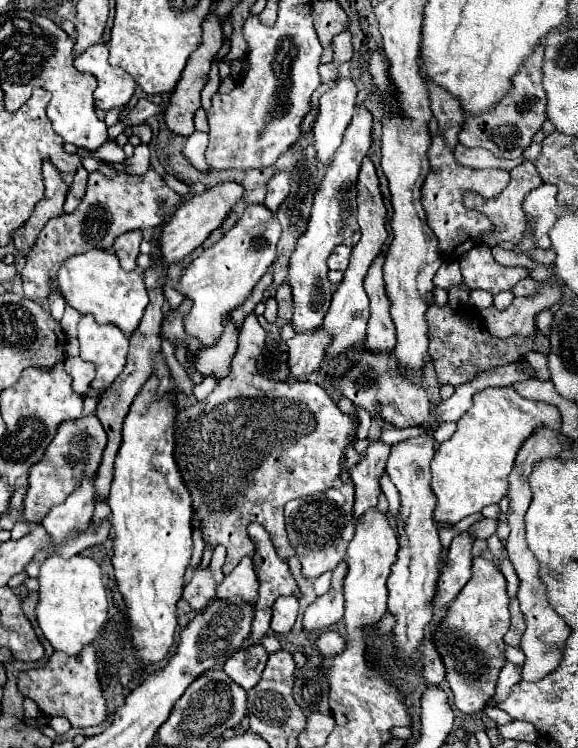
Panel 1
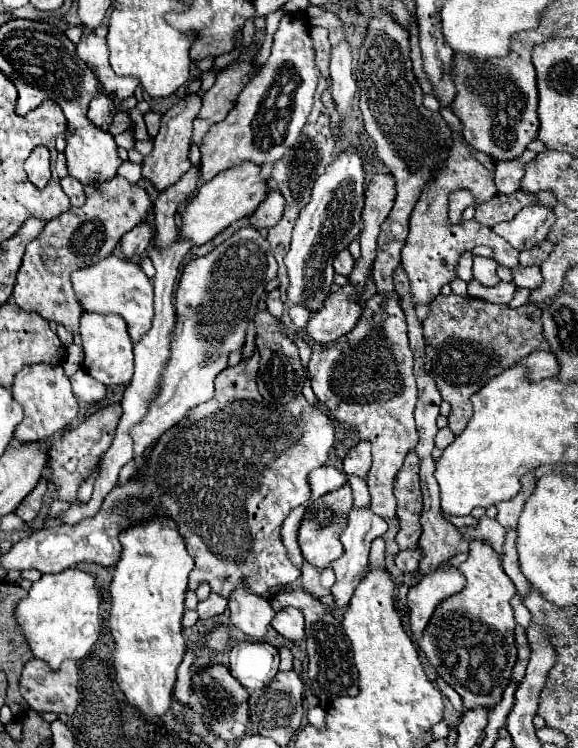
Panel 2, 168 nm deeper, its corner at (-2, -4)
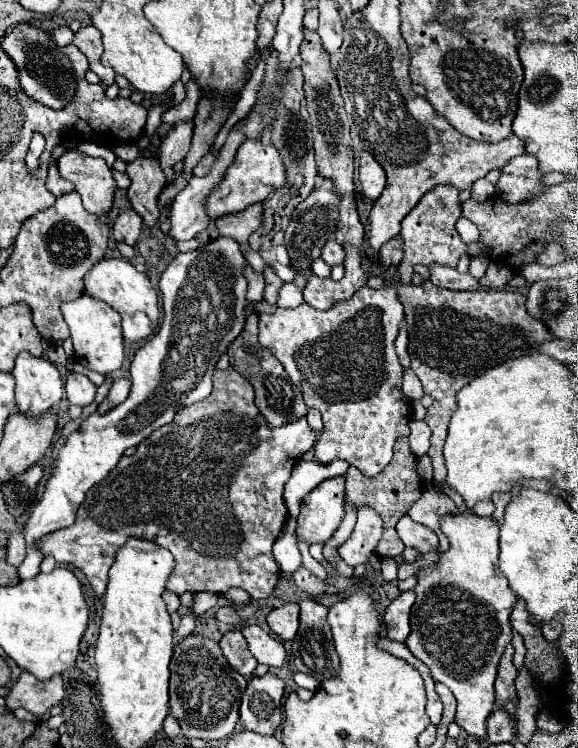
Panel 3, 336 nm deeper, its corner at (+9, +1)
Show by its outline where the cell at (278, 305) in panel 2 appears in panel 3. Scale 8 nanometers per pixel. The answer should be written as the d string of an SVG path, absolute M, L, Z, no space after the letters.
M270 266L264 268L264 278L266 278L266 290L264 290L266 300L272 302L272 304L276 304L278 302L278 292L280 292L280 288L282 288L284 282L278 278L278 274Z

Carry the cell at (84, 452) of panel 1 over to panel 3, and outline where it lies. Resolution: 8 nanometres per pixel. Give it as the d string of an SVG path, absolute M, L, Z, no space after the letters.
M120 378L120 380L116 380L116 382L112 384L108 396L104 398L104 402L100 402L98 412L100 412L100 414L106 414L108 410L112 410L112 408L118 406L120 402L124 402L126 396L128 396L128 392L130 392L130 388L132 388L132 382L130 382L128 378Z

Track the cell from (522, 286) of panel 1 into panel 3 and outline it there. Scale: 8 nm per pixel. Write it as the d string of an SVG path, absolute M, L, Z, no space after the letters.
M428 266L430 282L448 290L480 290L480 284L470 274L460 274L456 268Z

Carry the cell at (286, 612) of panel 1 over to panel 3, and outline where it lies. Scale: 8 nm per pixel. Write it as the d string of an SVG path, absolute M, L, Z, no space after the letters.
M284 604L284 606L280 606L268 614L268 626L272 628L272 632L278 638L292 640L296 636L298 624L300 624L298 614L300 614L298 604Z

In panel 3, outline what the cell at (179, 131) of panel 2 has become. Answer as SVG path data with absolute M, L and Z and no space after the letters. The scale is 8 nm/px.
M142 156L140 160L128 164L126 174L132 180L132 186L128 188L128 200L132 208L140 214L146 228L154 228L160 220L158 196L166 186L164 172L156 160Z

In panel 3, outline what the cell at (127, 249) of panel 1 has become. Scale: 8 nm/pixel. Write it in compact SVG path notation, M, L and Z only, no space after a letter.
M128 208L128 210L120 212L120 216L114 222L112 232L118 242L126 242L126 244L134 246L142 232L142 218L132 208Z

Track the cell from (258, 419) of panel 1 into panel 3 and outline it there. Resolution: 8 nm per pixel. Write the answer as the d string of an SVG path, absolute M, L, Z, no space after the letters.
M234 368L216 370L212 382L214 390L208 398L182 408L168 426L154 430L154 434L138 446L134 456L122 456L108 478L88 490L72 526L56 530L38 542L40 550L52 554L56 562L72 564L82 570L98 600L104 598L108 570L128 536L152 540L172 552L176 566L166 582L166 590L178 596L184 592L226 594L230 588L244 588L254 600L272 596L280 578L272 544L282 534L288 518L282 498L284 484L290 478L292 464L300 454L312 448L316 432L308 426L306 418L270 428L256 410L252 384Z

